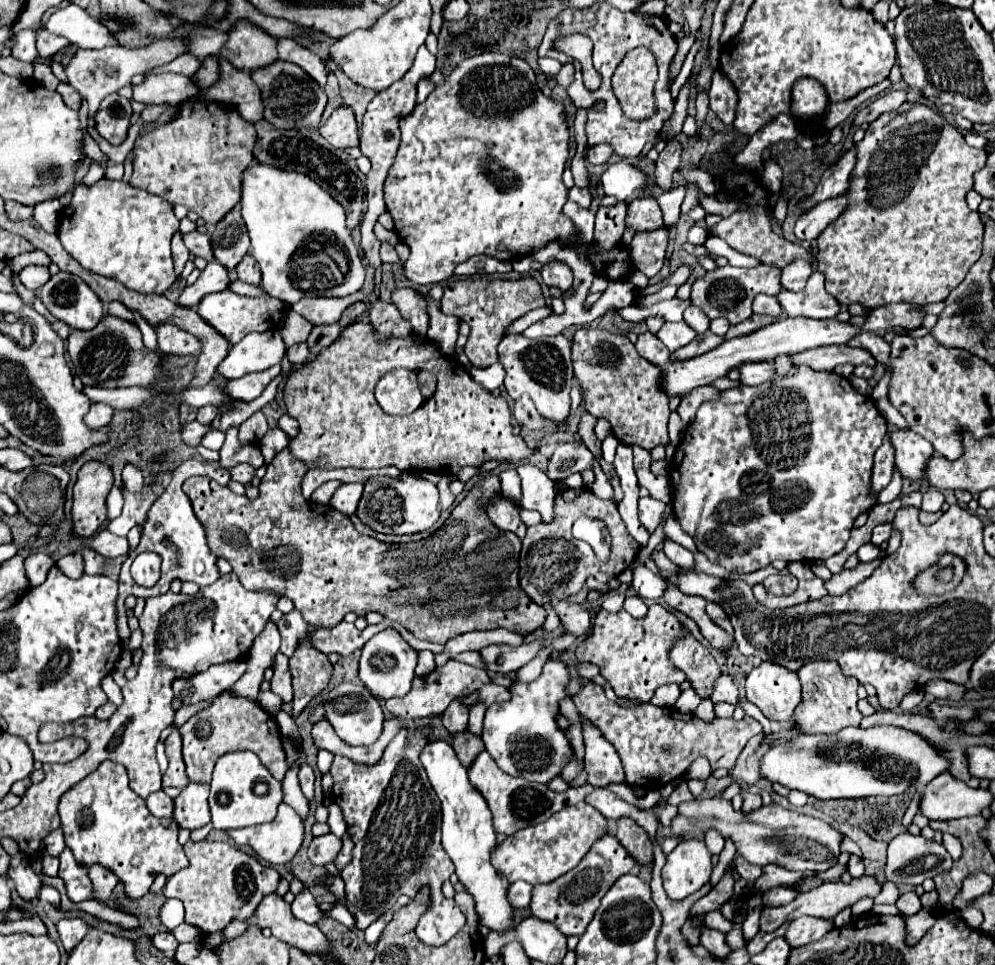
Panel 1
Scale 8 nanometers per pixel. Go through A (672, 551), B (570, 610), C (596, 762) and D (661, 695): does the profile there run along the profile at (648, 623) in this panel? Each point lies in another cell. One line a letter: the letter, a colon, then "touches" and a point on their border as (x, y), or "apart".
A: apart
B: touches (587, 633)
C: apart
D: touches (663, 685)

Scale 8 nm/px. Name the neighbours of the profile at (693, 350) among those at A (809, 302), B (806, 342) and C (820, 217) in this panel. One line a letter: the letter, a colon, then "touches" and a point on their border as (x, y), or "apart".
A: apart
B: touches (697, 355)
C: apart

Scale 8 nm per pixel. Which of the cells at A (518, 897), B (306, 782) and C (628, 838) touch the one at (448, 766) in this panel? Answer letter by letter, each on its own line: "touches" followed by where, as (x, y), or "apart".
A: touches (507, 899)
B: apart
C: apart

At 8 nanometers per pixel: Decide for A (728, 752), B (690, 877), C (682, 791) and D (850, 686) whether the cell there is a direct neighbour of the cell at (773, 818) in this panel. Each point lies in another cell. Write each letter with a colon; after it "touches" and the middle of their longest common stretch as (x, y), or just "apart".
A: apart
B: touches (693, 838)
C: touches (686, 800)
D: apart

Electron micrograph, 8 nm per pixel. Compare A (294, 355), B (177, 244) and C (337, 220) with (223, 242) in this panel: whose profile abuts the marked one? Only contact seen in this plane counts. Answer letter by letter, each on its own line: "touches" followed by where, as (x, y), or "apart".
A: apart
B: apart
C: touches (245, 228)

